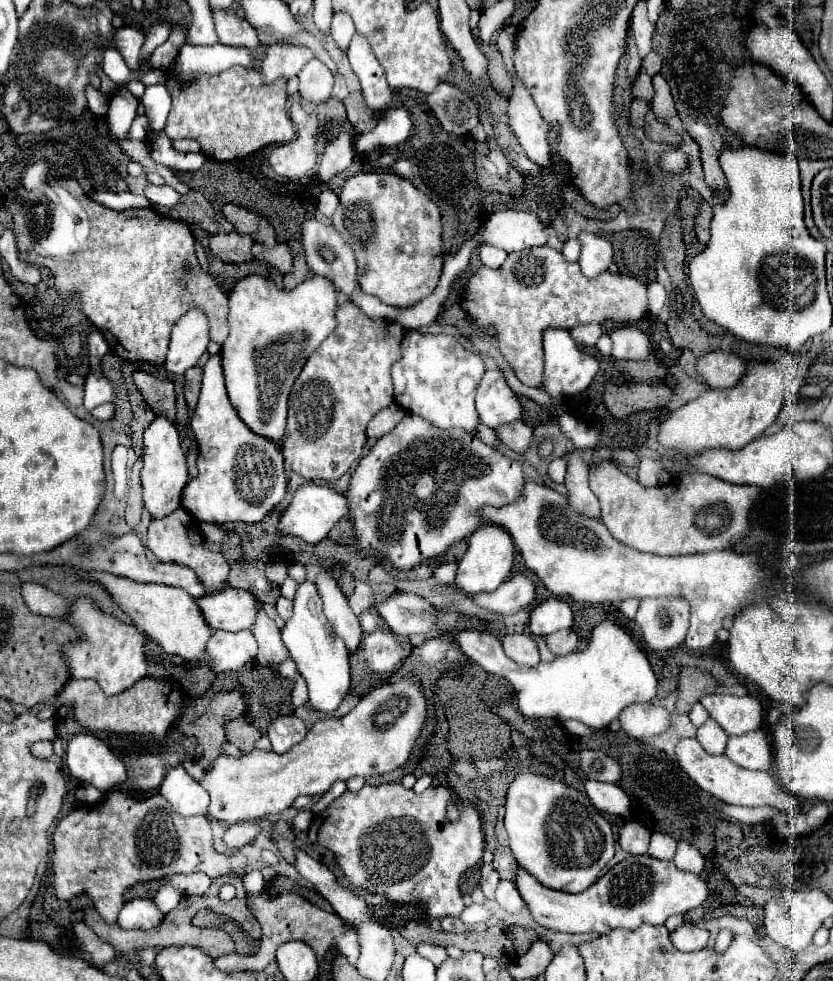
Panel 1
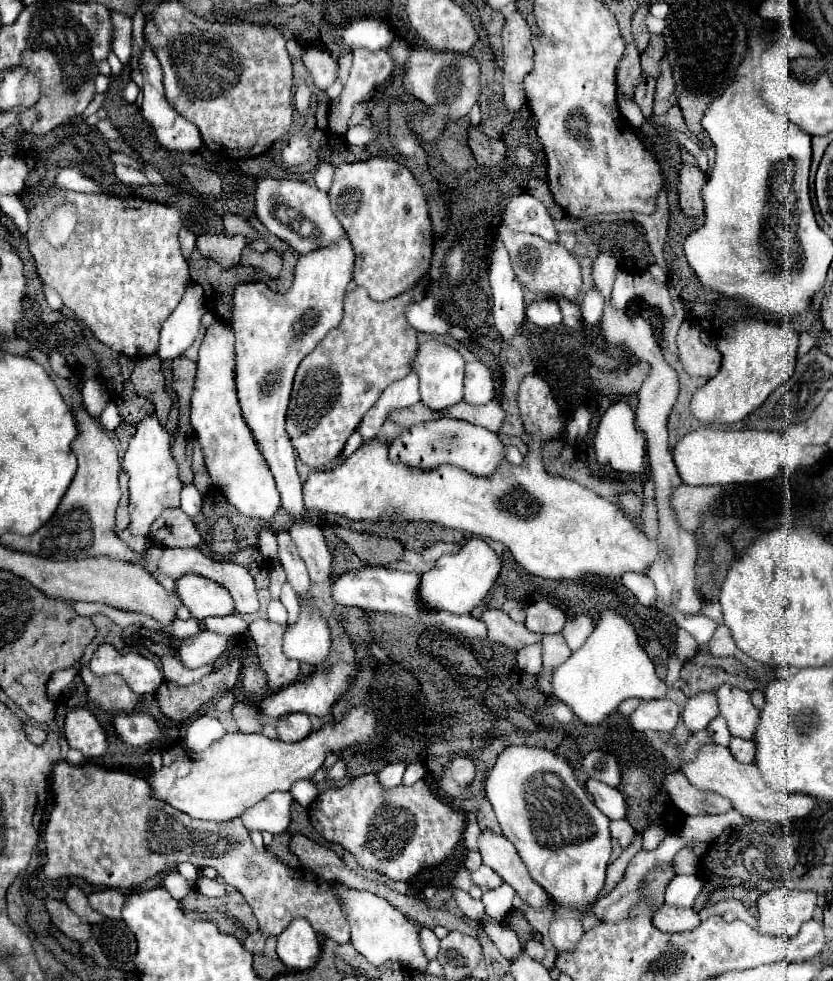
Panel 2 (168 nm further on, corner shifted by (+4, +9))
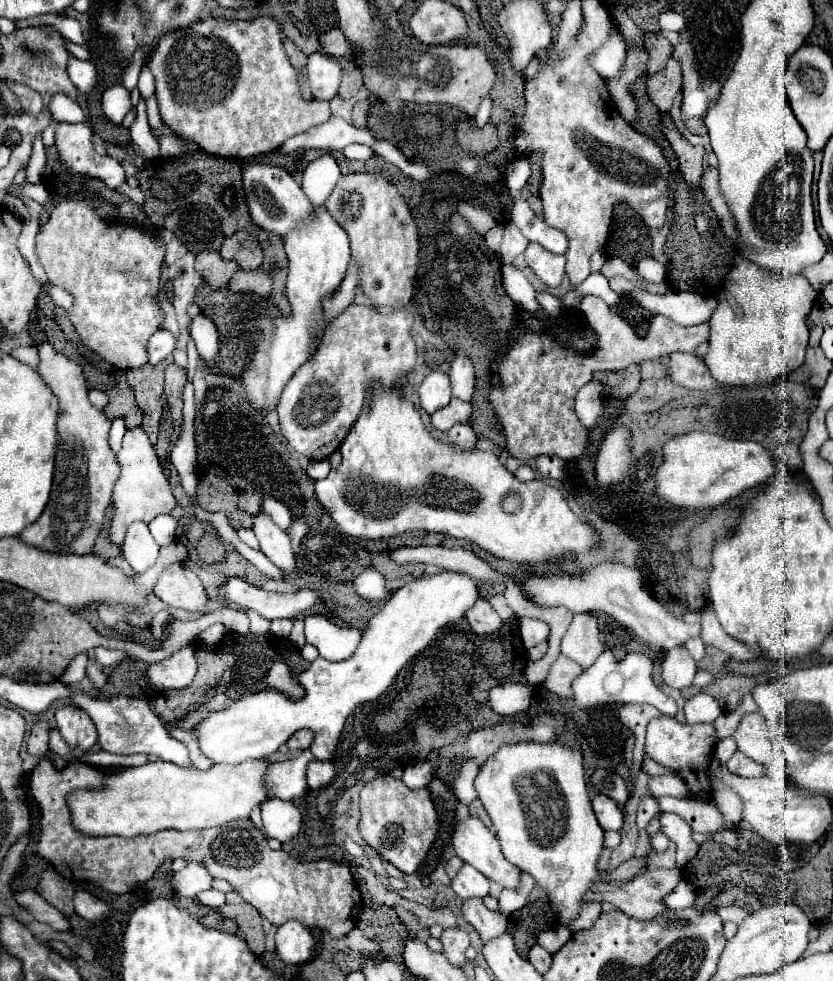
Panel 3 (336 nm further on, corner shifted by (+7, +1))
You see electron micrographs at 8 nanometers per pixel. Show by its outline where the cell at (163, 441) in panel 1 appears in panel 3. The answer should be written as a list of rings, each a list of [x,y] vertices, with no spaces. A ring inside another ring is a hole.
[[[133,428],[125,432],[123,446],[117,452],[117,460],[121,464],[121,476],[113,488],[115,514],[111,520],[109,534],[111,534],[111,542],[121,546],[125,540],[125,532],[133,522],[149,524],[159,514],[171,514],[173,508],[177,506],[177,500],[171,492],[171,484],[163,472],[157,452],[149,442],[149,436],[143,432],[143,428]]]

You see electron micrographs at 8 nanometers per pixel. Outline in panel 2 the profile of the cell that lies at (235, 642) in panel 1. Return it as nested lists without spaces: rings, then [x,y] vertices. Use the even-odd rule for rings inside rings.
[[[200,632],[184,640],[178,648],[178,660],[186,668],[200,668],[208,662],[214,662],[228,646],[228,640],[216,632]]]

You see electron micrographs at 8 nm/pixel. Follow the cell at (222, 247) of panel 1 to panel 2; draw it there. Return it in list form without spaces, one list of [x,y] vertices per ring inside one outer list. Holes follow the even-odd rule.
[[[204,234],[204,236],[198,236],[198,240],[196,240],[196,248],[202,252],[202,256],[218,262],[222,268],[238,266],[240,252],[242,252],[244,246],[246,246],[244,236]]]

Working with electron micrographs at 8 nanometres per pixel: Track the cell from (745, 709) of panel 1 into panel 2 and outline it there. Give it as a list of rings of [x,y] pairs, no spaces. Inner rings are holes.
[[[724,684],[716,690],[716,696],[720,704],[720,714],[726,718],[732,736],[754,740],[754,724],[758,724],[760,710],[752,704],[750,694],[736,686]]]

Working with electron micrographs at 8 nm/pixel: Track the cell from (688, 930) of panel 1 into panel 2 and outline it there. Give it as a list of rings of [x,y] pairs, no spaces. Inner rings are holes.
[[[662,904],[658,910],[654,910],[652,924],[662,932],[686,932],[694,930],[700,924],[700,918],[692,908],[674,908]]]

